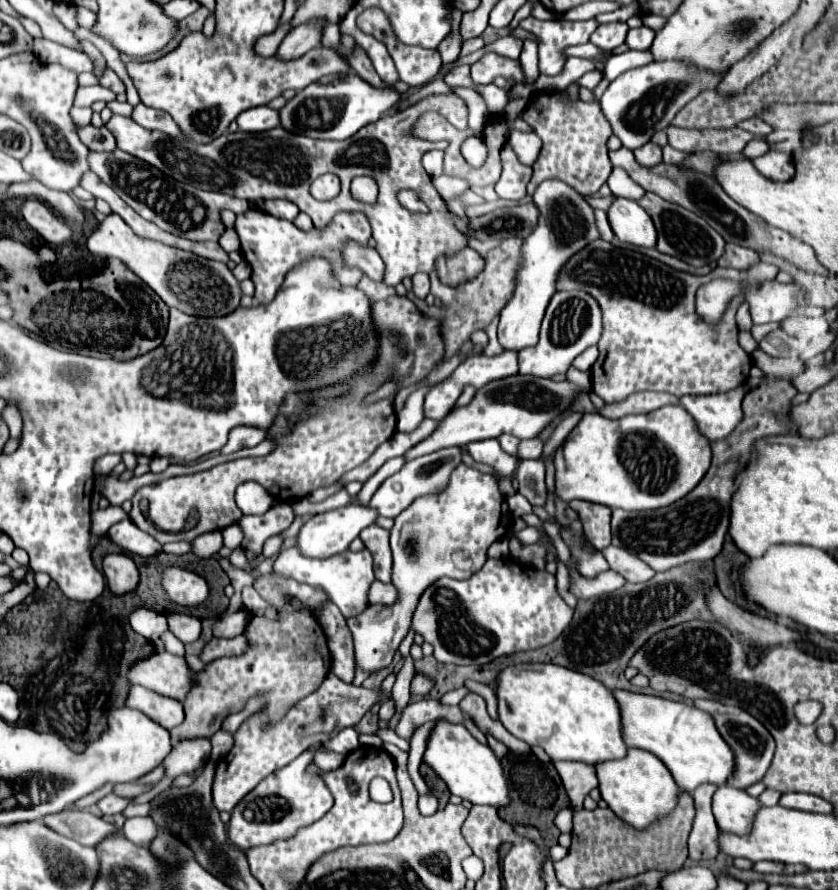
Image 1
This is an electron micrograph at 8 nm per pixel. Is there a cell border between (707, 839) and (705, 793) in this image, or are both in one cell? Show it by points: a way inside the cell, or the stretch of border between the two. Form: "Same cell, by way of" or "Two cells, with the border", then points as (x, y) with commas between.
Same cell, by way of (710, 827)

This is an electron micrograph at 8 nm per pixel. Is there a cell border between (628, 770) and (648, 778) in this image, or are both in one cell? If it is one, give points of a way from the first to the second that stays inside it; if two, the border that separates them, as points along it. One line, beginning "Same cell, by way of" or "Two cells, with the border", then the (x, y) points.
Same cell, by way of (638, 776)

